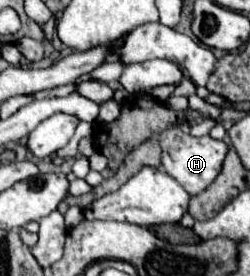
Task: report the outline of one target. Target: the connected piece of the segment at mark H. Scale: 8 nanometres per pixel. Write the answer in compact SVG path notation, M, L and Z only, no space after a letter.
M177 127L165 129L159 135L159 141L161 141L161 149L163 149L165 171L173 179L177 179L189 195L197 195L197 193L205 191L215 181L215 177L219 175L221 165L227 157L227 151L229 151L229 145L225 141L217 141L217 139L211 139L211 137L193 137L193 135L183 133Z

